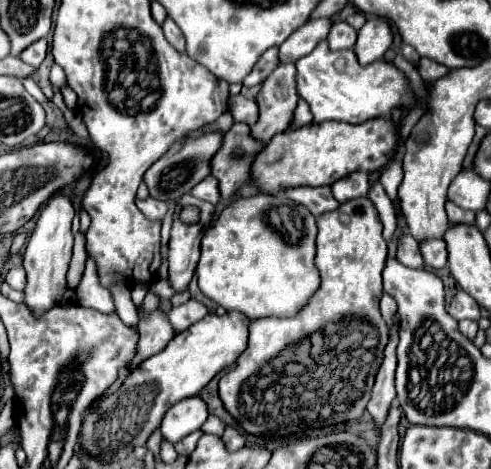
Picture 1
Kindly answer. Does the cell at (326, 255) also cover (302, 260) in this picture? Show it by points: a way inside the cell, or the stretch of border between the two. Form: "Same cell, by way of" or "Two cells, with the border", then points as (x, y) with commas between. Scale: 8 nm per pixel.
Two cells, with the border (251, 321), (265, 317), (285, 318), (295, 316), (319, 289), (320, 273), (314, 262), (316, 257), (316, 236), (318, 233), (316, 218)

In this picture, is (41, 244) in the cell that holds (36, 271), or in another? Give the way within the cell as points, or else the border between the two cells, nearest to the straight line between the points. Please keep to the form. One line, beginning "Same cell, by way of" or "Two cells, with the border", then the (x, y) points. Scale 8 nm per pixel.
Same cell, by way of (40, 258)

